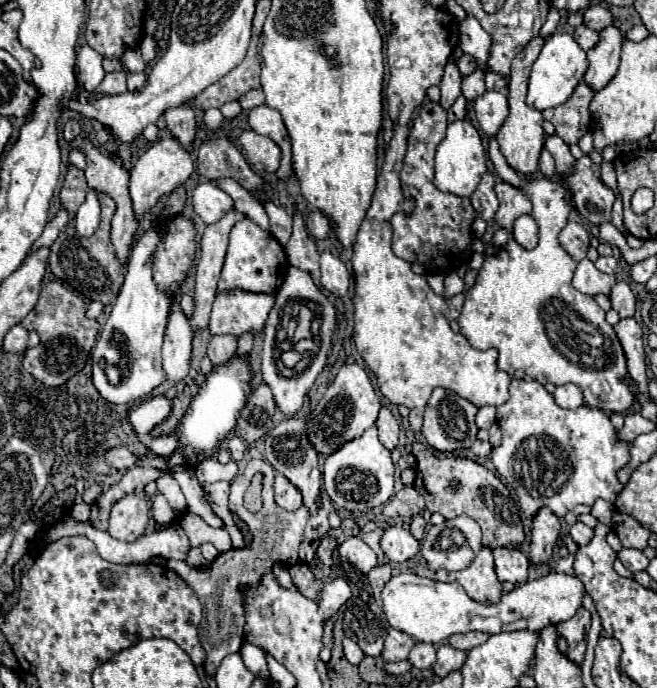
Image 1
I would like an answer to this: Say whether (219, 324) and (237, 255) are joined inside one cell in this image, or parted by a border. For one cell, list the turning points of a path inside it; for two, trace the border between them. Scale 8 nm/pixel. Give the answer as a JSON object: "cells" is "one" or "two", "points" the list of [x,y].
{"cells":"two","points":[[215,295],[232,292],[232,290],[253,292],[254,294],[275,293]]}

